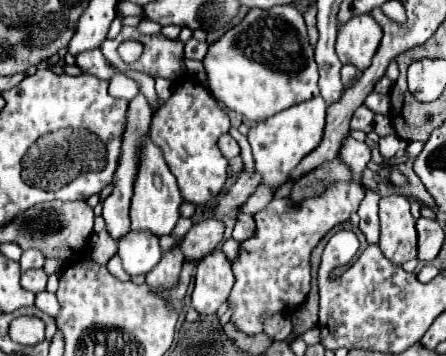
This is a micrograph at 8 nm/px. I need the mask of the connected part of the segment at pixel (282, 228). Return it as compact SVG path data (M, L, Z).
M354 182L330 184L322 196L302 200L302 204L290 204L286 198L274 198L262 212L254 216L256 236L240 244L240 252L232 262L236 284L230 294L234 306L232 320L244 334L262 332L262 312L294 312L310 292L310 254L318 242L338 224L350 220L358 210L364 190Z

